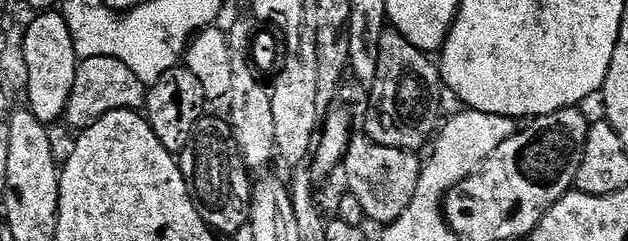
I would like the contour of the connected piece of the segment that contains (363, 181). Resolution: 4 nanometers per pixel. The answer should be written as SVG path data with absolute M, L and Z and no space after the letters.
M354 136L349 141L343 163L345 182L349 185L346 187L348 193L353 194L355 200L359 200L359 205L363 207L365 217L370 223L373 221L388 224L399 220L399 216L407 212L415 196L415 188L419 188L423 162L417 157L412 150L387 148L383 144L375 144L367 136Z

